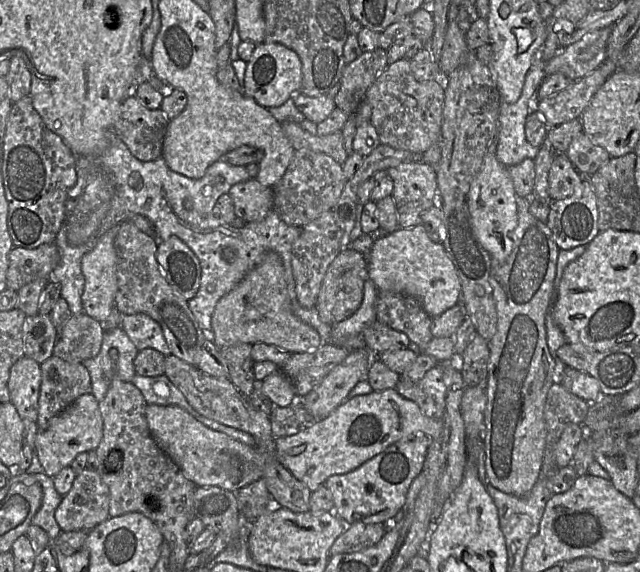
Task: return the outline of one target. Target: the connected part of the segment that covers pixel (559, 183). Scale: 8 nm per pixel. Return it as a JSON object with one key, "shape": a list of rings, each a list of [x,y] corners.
{"shape":[[[555,153],[548,176],[552,200],[571,197],[583,179],[565,153]]]}

